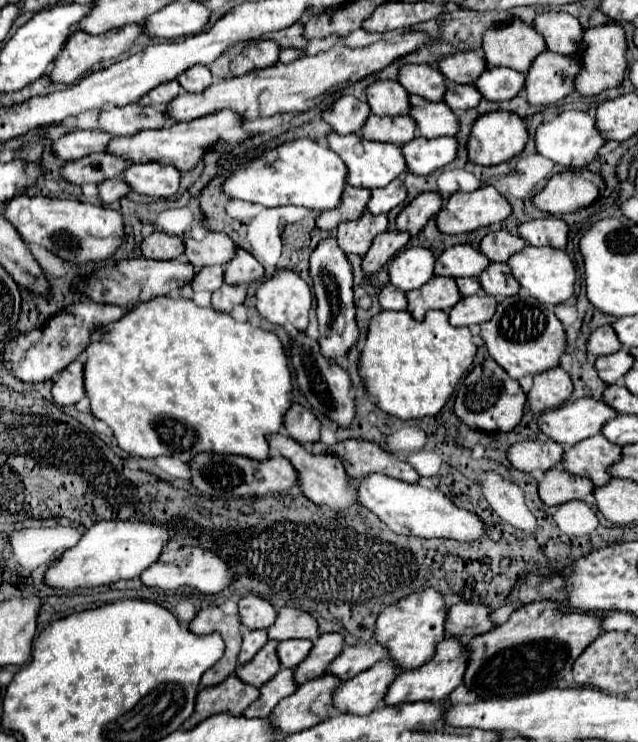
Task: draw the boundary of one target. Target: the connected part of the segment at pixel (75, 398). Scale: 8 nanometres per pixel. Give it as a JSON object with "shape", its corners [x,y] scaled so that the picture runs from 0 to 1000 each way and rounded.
{"shape":[[[116,487],[113,492],[107,492],[88,508],[85,522],[82,522],[82,532],[85,532],[85,540],[91,546],[116,546],[135,532],[129,500],[132,500],[132,489],[129,487]]]}

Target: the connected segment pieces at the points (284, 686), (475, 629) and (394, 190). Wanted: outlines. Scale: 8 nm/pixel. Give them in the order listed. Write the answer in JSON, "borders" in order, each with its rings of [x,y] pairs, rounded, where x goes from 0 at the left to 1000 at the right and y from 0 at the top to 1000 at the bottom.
{"borders":[[[[458,902],[436,904],[436,910],[429,910],[429,915],[423,915],[423,920],[411,923],[404,945],[398,945],[379,964],[389,969],[398,969],[398,966],[414,969],[436,950],[436,945],[451,939],[458,931],[464,931],[464,920],[461,920],[458,910],[461,910]]],[[[715,813],[699,826],[696,853],[718,861],[737,861],[743,856],[762,853],[771,848],[765,818],[749,813]]],[[[627,236],[624,241],[618,241],[611,249],[599,252],[599,255],[586,255],[583,257],[583,268],[577,274],[577,284],[592,290],[592,287],[608,287],[611,282],[618,282],[621,276],[633,274],[639,257],[633,249],[633,236]]]]}

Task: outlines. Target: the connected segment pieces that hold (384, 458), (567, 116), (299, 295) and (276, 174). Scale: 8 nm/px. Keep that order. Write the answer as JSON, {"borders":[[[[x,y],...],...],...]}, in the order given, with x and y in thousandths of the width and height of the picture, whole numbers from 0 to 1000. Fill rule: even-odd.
{"borders":[[[[545,592],[520,602],[520,611],[539,621],[549,643],[567,646],[580,637],[602,637],[608,643],[630,646],[636,651],[658,648],[658,640],[643,624],[627,621],[621,613],[602,608],[596,600],[580,597],[580,594]]],[[[884,150],[871,160],[856,163],[840,177],[840,201],[846,209],[865,214],[875,222],[890,228],[909,228],[928,220],[937,212],[937,201],[950,193],[944,179],[934,171],[934,160],[918,150]]],[[[436,365],[401,392],[404,422],[429,438],[455,435],[467,446],[483,443],[489,395],[476,376],[461,365]]],[[[461,187],[417,204],[404,214],[395,214],[376,225],[364,225],[361,239],[351,247],[351,260],[367,268],[414,279],[473,276],[495,284],[514,284],[536,274],[542,247],[545,228],[517,198],[508,198],[489,187]]]]}

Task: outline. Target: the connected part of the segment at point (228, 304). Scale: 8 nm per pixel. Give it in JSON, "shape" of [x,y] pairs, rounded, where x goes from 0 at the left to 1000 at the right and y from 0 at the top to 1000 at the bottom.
{"shape":[[[351,384],[342,392],[332,395],[332,414],[348,422],[361,422],[370,411],[379,411],[386,406],[386,387],[367,387]]]}

